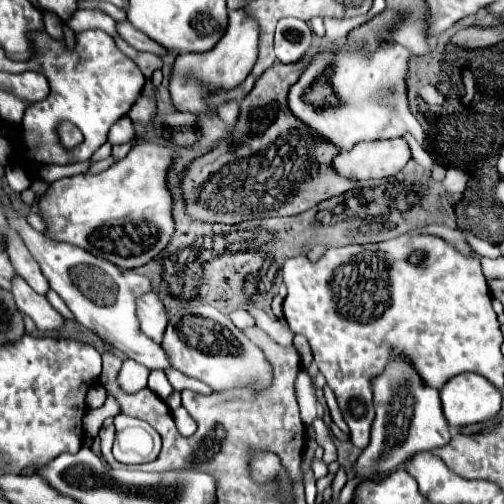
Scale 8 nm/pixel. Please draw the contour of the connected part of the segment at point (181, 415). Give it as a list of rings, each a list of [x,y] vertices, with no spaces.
[[[178,407],[176,411],[172,411],[174,415],[174,421],[176,421],[176,427],[178,431],[184,435],[184,437],[190,437],[194,431],[196,431],[196,421],[188,415],[188,411],[184,407]]]

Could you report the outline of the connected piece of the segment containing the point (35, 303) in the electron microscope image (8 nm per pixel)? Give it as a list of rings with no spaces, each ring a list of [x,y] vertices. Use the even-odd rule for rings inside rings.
[[[22,277],[14,279],[12,295],[18,309],[28,315],[40,331],[60,331],[64,327],[64,317],[48,303],[46,297],[32,291],[32,287]]]

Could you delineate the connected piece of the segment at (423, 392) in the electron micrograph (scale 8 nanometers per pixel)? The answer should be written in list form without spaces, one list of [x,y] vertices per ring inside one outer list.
[[[392,359],[384,373],[372,381],[372,389],[374,407],[378,409],[378,433],[372,433],[368,447],[354,463],[354,471],[360,477],[358,485],[370,481],[374,475],[384,477],[406,465],[416,453],[442,447],[450,441],[450,427],[440,407],[440,391],[424,385],[404,359]]]

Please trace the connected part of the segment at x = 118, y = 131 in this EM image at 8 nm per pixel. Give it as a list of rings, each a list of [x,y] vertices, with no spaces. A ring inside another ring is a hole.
[[[124,115],[122,119],[118,119],[118,121],[112,125],[112,129],[110,129],[110,133],[108,133],[108,141],[110,141],[112,145],[122,145],[122,143],[128,143],[128,141],[132,139],[132,135],[134,135],[134,131],[132,131],[132,121],[130,121],[128,115]]]

